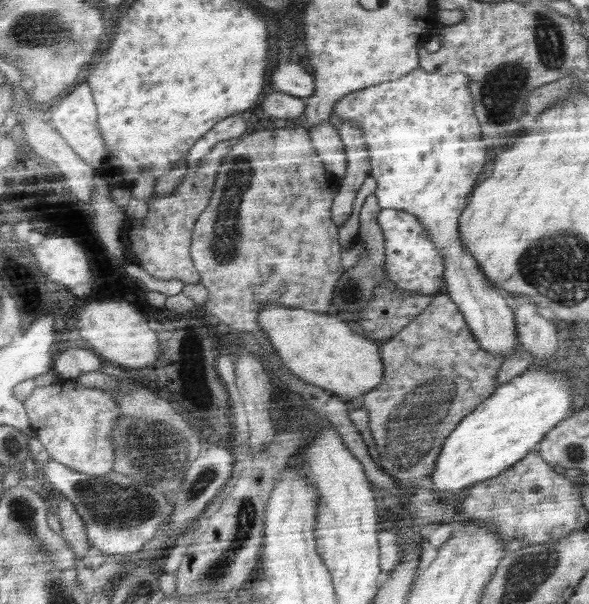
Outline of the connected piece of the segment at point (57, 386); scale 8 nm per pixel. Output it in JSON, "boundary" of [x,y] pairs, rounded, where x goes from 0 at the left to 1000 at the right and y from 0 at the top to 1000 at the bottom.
{"boundary":[[[109,627],[65,641],[42,666],[59,712],[56,722],[73,733],[85,758],[132,781],[156,788],[187,785],[195,780],[200,762],[197,730],[190,719],[211,689],[197,656],[199,649],[153,642],[134,627]]]}

